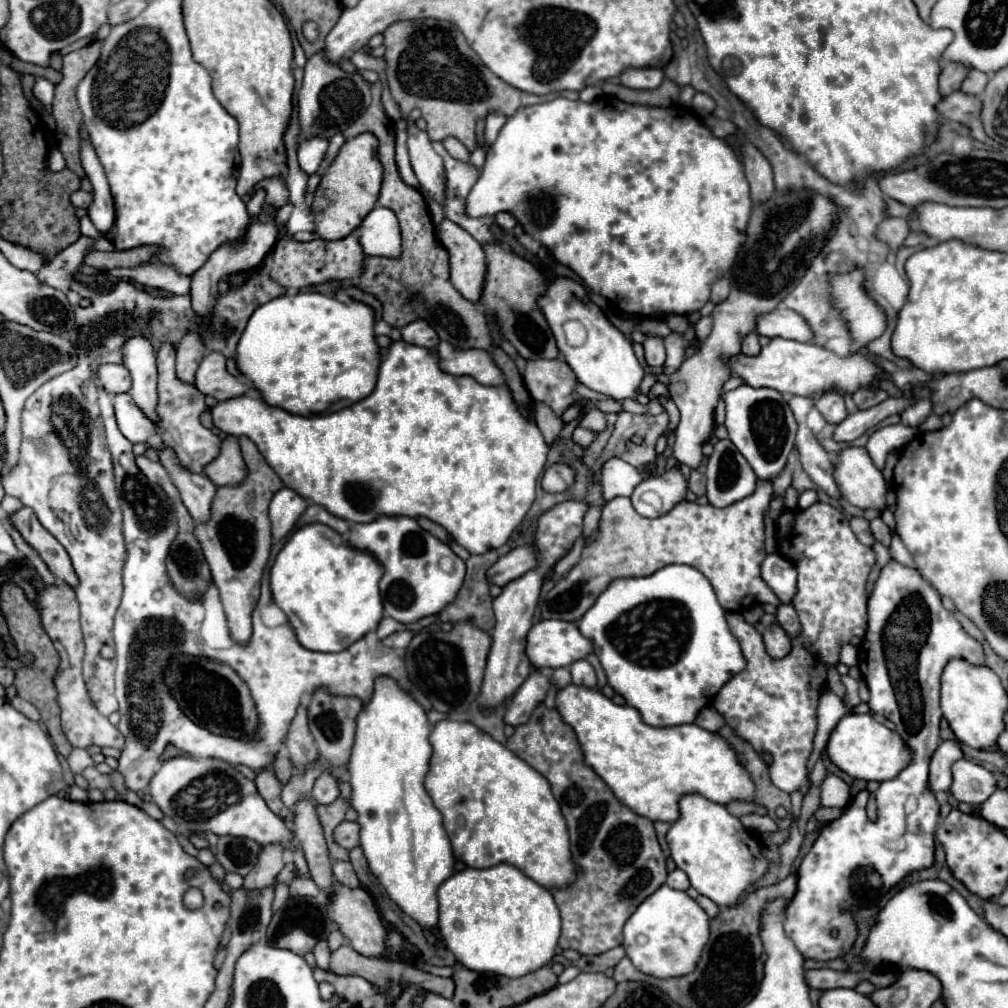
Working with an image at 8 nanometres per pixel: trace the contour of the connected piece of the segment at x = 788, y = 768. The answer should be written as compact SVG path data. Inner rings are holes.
M817 502L809 506L807 510L793 510L791 514L785 510L777 522L777 542L783 556L793 560L793 564L799 570L799 582L797 582L797 596L793 598L793 606L801 620L801 636L793 640L793 650L789 656L775 660L766 653L762 635L756 628L747 623L738 612L727 612L726 620L732 634L739 640L744 656L747 656L747 668L733 676L715 696L715 708L719 714L723 714L727 726L731 726L741 738L749 740L757 752L771 752L773 764L769 766L771 780L777 788L783 792L803 792L807 794L811 790L809 782L809 770L807 762L813 750L813 736L817 730L817 702L821 692L825 690L827 672L823 668L823 662L837 664L839 662L839 648L841 644L849 642L853 636L863 636L867 630L867 594L865 584L867 576L875 564L875 554L869 546L863 546L853 530L849 528L849 520L845 514L841 514L837 508ZM811 642L813 648L807 650L805 644Z

